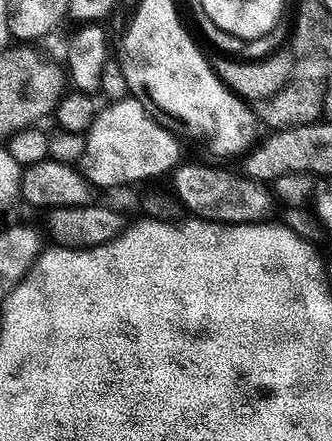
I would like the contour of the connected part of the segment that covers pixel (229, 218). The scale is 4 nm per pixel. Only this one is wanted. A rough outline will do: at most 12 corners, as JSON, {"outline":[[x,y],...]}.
{"outline":[[205,164],[172,171],[176,200],[208,222],[266,221],[264,183]]}

